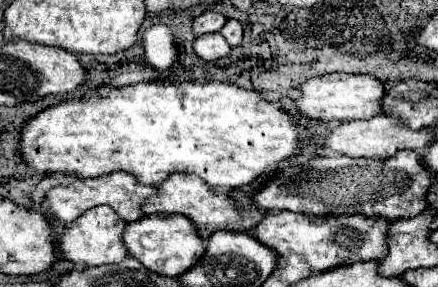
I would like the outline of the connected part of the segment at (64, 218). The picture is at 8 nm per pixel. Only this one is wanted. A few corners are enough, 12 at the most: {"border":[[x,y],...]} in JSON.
{"border":[[126,172],[50,188],[46,202],[64,224],[108,204],[122,220],[142,218],[138,204],[154,186]]}

